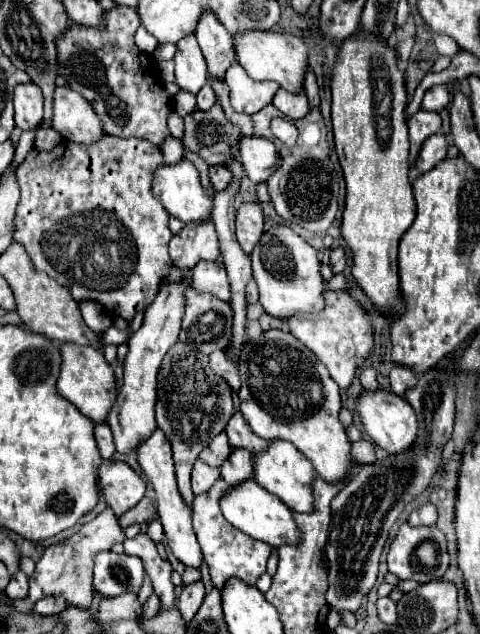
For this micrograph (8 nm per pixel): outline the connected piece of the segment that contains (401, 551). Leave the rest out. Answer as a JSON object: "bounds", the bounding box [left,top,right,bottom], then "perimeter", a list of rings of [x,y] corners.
{"bounds":[388,523,438,583],"perimeter":[[[404,523],[390,543],[388,571],[394,573],[398,579],[414,579],[418,583],[426,583],[428,579],[438,579],[432,573],[420,573],[412,569],[414,551],[422,541],[428,539],[430,531],[438,531],[438,529],[436,527],[410,527],[408,523]]]}

